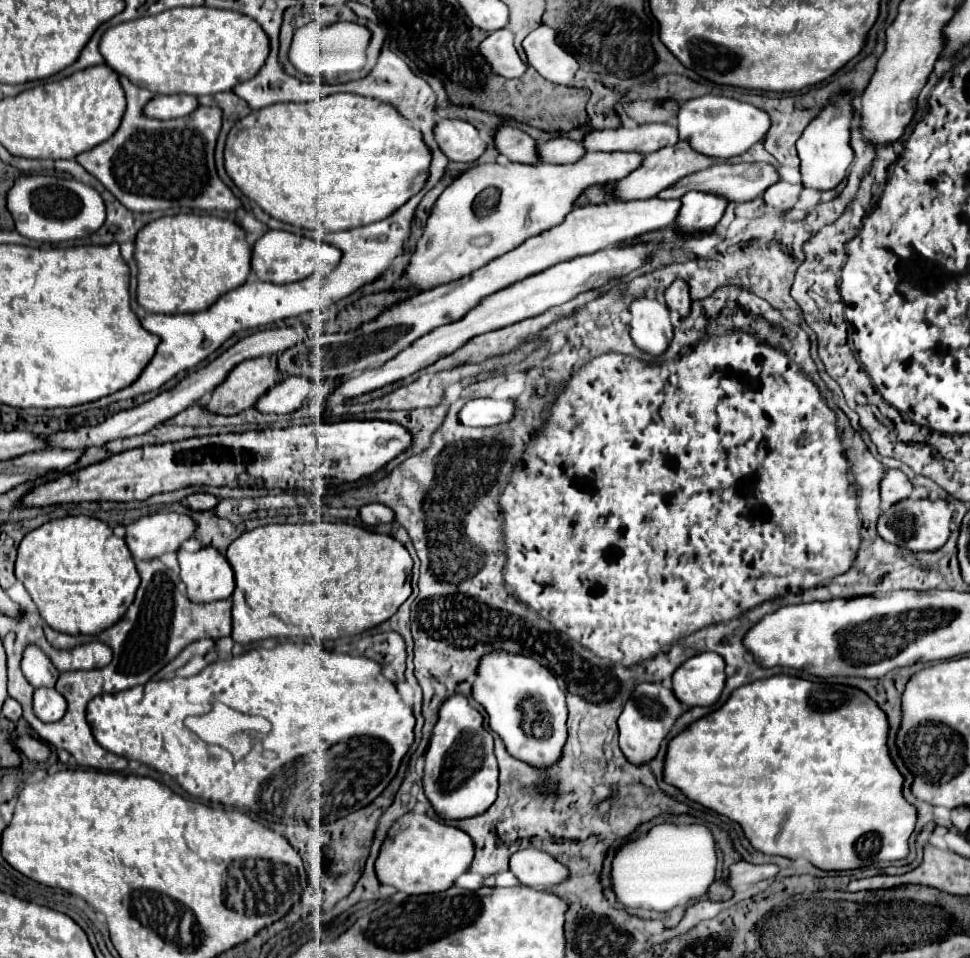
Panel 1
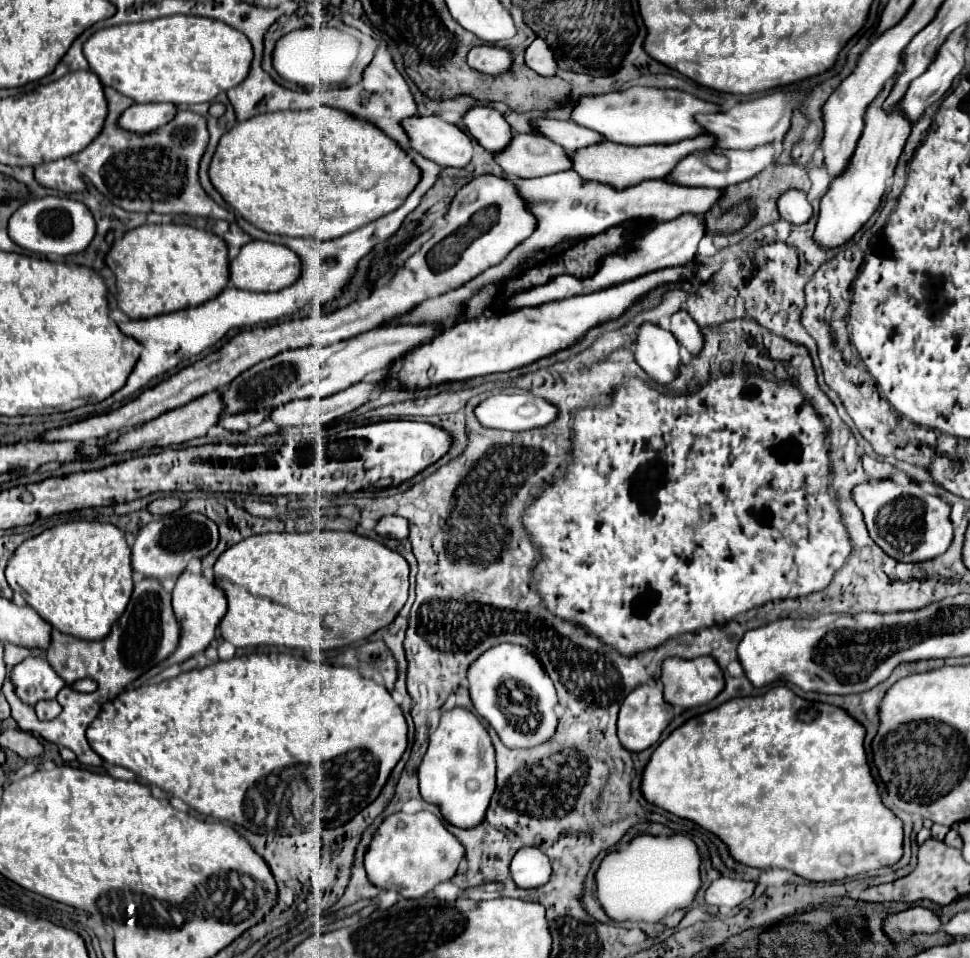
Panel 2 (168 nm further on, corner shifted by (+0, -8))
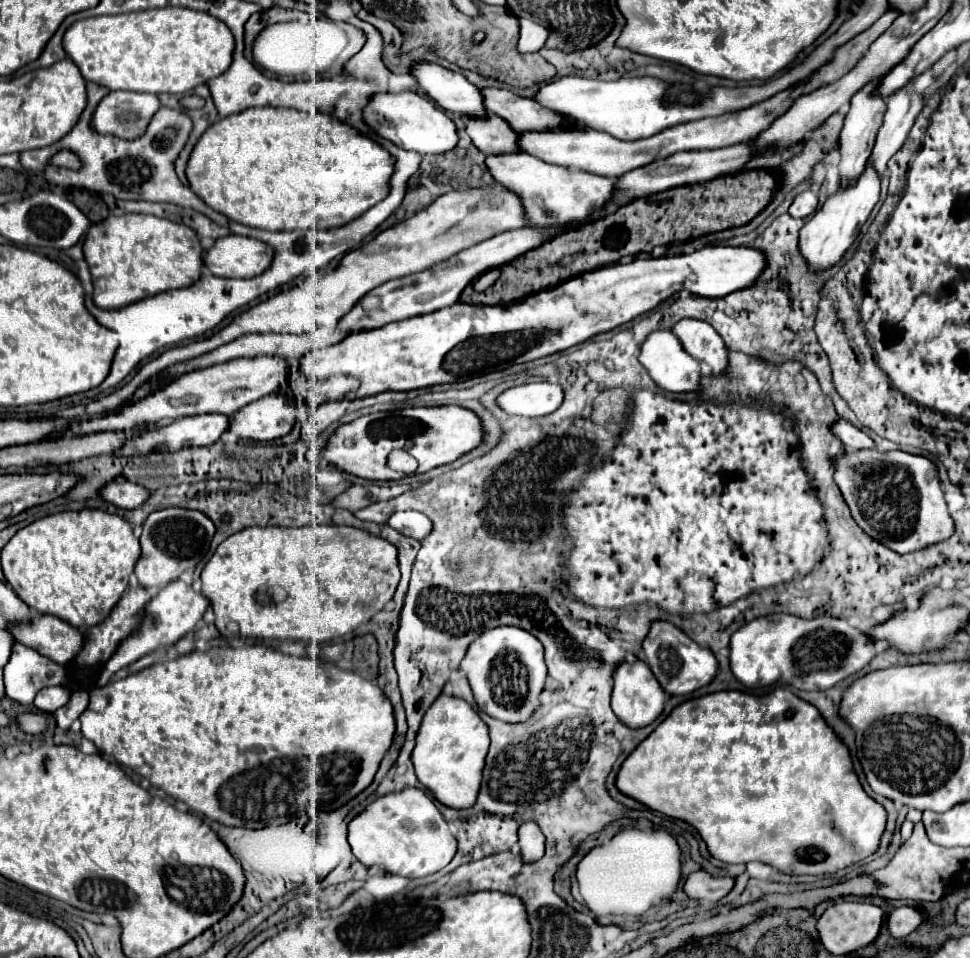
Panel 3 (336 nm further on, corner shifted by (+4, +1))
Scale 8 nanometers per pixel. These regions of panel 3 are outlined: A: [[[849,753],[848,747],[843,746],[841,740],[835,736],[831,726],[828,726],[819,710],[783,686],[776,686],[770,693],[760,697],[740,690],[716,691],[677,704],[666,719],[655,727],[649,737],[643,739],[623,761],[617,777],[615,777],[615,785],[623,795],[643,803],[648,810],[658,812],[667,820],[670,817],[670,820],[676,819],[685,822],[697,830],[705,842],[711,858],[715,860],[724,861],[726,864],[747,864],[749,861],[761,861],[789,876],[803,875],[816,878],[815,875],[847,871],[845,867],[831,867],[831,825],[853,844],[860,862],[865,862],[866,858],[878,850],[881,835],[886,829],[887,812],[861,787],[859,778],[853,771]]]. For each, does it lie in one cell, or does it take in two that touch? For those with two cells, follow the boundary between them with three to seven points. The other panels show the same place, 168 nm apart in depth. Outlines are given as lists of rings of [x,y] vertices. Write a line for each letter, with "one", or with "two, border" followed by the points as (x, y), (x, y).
A: one

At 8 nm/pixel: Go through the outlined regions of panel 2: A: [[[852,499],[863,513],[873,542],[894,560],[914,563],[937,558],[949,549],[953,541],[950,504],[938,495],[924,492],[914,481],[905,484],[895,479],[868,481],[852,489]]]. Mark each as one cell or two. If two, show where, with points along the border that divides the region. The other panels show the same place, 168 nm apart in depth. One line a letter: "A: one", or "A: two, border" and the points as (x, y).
A: one

